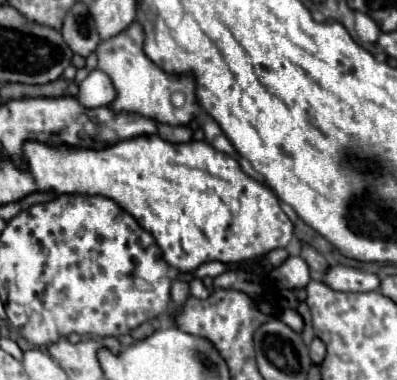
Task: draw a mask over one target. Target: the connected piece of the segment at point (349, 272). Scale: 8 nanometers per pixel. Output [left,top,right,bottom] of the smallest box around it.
[320,264,380,292]

